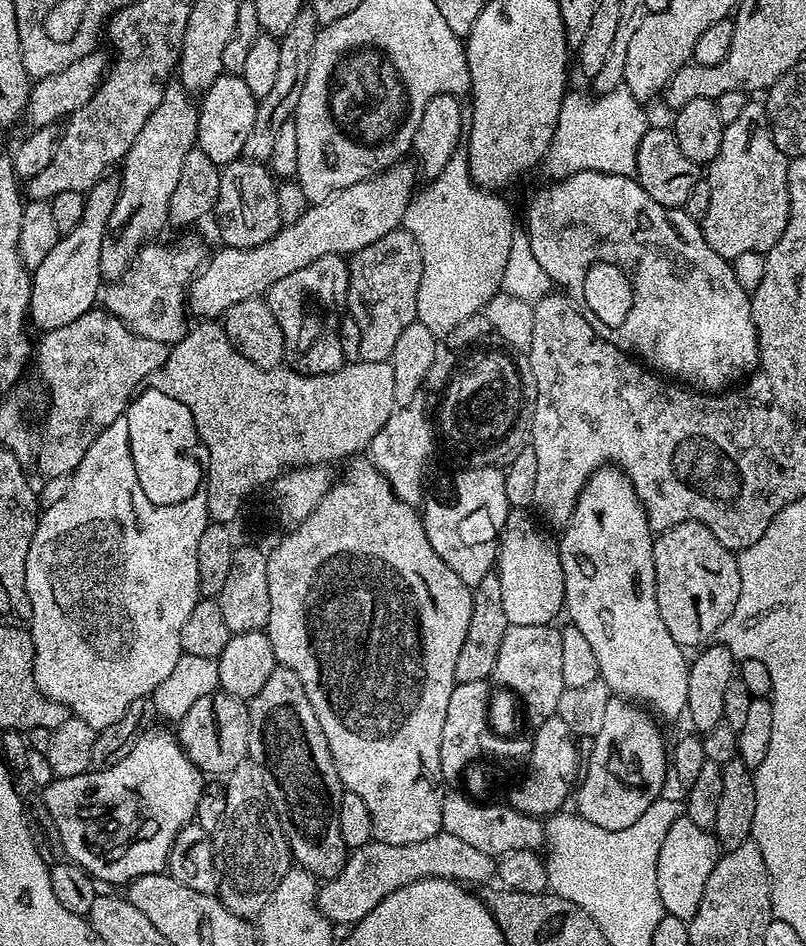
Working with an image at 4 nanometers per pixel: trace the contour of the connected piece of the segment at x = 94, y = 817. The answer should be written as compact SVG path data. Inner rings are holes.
M153 726L146 729L140 735L138 742L134 742L134 750L130 750L130 754L126 754L126 758L122 758L122 762L118 762L109 768L89 770L77 776L71 776L70 778L53 778L42 790L42 795L46 802L46 810L50 810L50 818L54 818L54 826L58 826L58 834L62 838L65 857L71 863L85 868L92 875L93 880L101 880L111 886L117 886L117 884L127 886L133 880L139 878L139 876L154 874L155 872L162 872L167 869L170 850L174 846L174 842L185 824L189 823L195 817L198 798L202 794L205 783L205 777L202 775L200 769L192 765L190 758L182 750L177 733L175 731L167 732L164 728Z

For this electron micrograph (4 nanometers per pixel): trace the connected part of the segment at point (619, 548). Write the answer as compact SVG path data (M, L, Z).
M615 466L599 468L580 491L574 514L561 536L564 537L559 537L558 547L564 575L563 611L572 619L569 620L571 627L582 630L586 642L590 642L598 657L600 679L606 682L608 691L629 702L647 706L657 717L665 716L668 720L683 717L688 706L686 686L690 660L684 657L687 656L685 649L670 638L670 630L666 630L666 622L662 622L658 610L652 561L654 533L630 477Z

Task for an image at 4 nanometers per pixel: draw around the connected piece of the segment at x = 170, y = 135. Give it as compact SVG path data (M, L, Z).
M169 83L162 94L162 102L154 114L146 118L146 126L142 126L138 138L134 138L134 146L124 155L121 172L118 172L120 193L102 238L100 274L105 281L119 280L126 275L140 249L155 241L159 237L156 235L166 228L170 198L174 186L178 186L178 174L182 174L186 154L190 154L195 145L197 130L197 101L180 83Z

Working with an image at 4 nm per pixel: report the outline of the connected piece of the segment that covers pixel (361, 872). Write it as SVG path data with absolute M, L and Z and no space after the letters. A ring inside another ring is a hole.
M443 830L434 834L434 838L410 842L410 846L390 846L373 839L371 844L351 849L340 873L333 880L325 880L319 885L316 906L333 925L351 926L366 918L382 898L426 876L443 876L465 886L476 886L472 884L484 884L496 876L496 860Z

